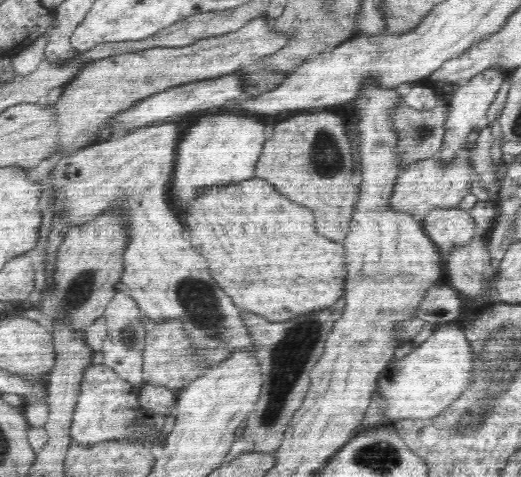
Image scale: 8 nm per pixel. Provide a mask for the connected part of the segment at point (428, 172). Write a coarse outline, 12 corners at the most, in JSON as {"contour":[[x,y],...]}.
{"contour":[[467,153],[418,160],[396,177],[389,207],[424,220],[477,185]]}

